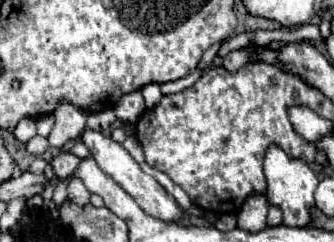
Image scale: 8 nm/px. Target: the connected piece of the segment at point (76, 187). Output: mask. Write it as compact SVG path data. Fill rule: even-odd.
M70 180L70 186L68 186L68 198L72 202L76 202L78 206L86 206L90 204L90 192L86 192L86 186L80 182L80 180Z

